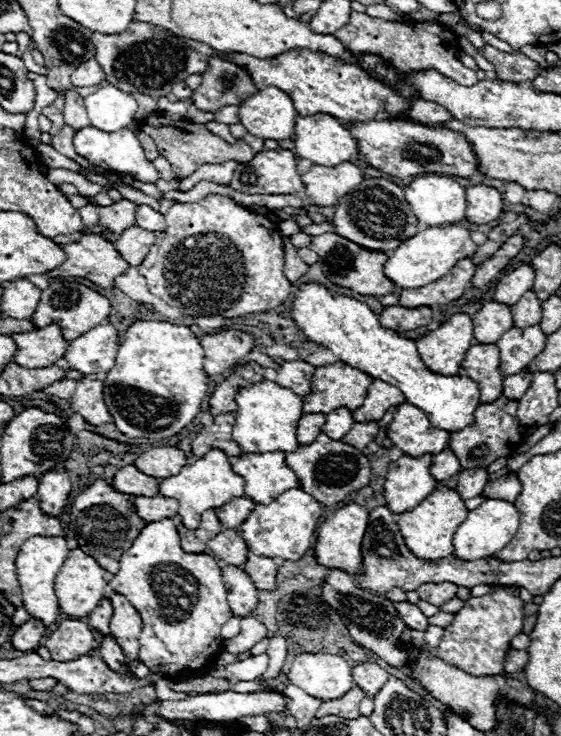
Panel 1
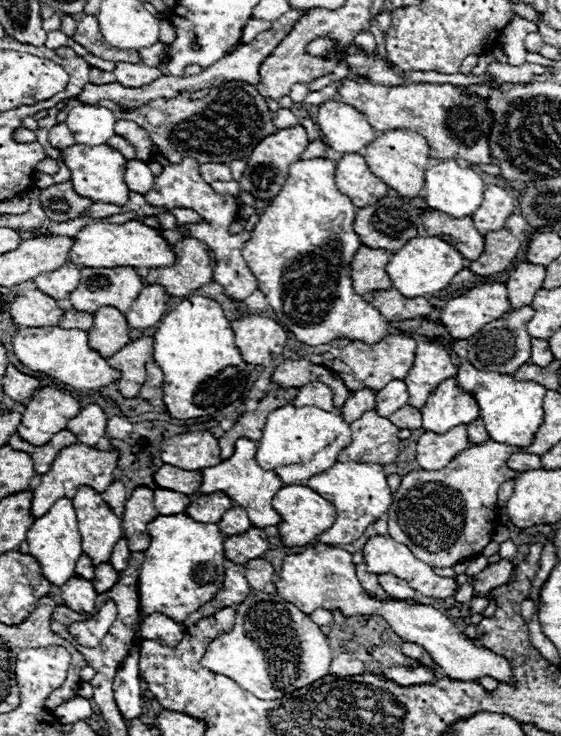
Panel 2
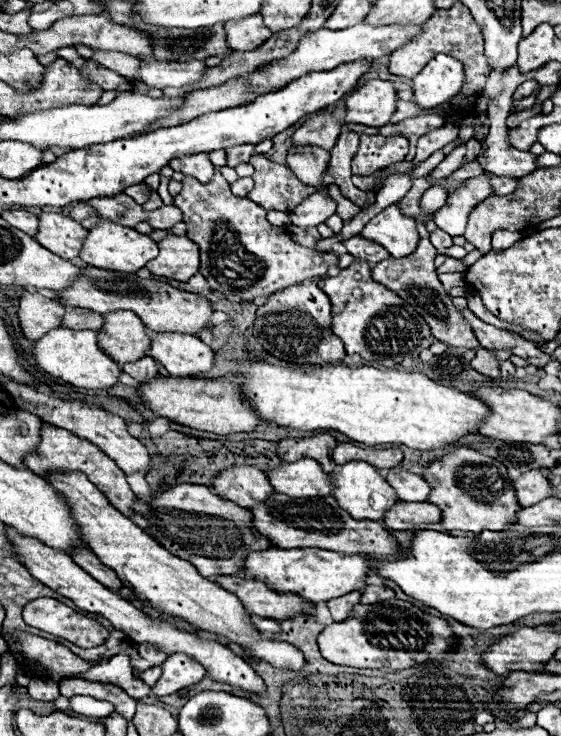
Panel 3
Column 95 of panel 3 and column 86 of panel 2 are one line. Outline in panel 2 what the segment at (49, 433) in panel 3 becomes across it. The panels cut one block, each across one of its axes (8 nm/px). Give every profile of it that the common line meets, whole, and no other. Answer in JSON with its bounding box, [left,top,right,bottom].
[34,444,118,518]

